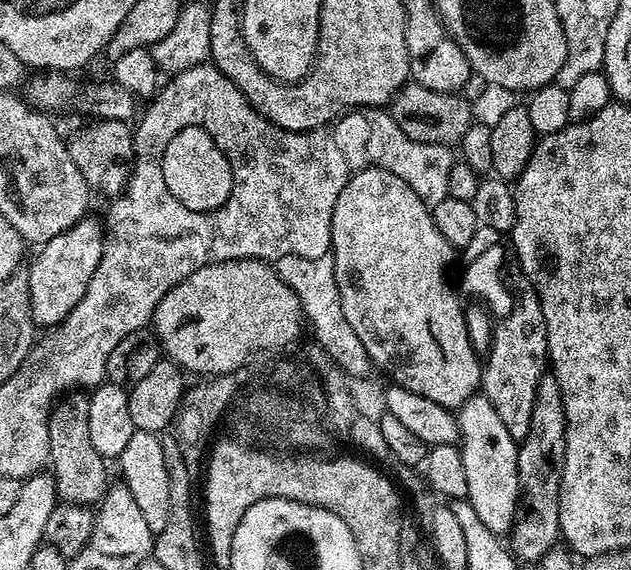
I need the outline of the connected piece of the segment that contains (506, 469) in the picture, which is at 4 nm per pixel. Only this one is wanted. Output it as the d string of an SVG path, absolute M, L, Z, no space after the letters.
M476 394L468 398L456 412L458 418L458 432L460 447L464 458L464 475L468 478L468 494L472 510L483 520L488 530L499 534L506 534L513 529L514 517L518 515L518 444L508 434L504 422L500 422L500 414L496 414L496 406L488 402L485 394Z

